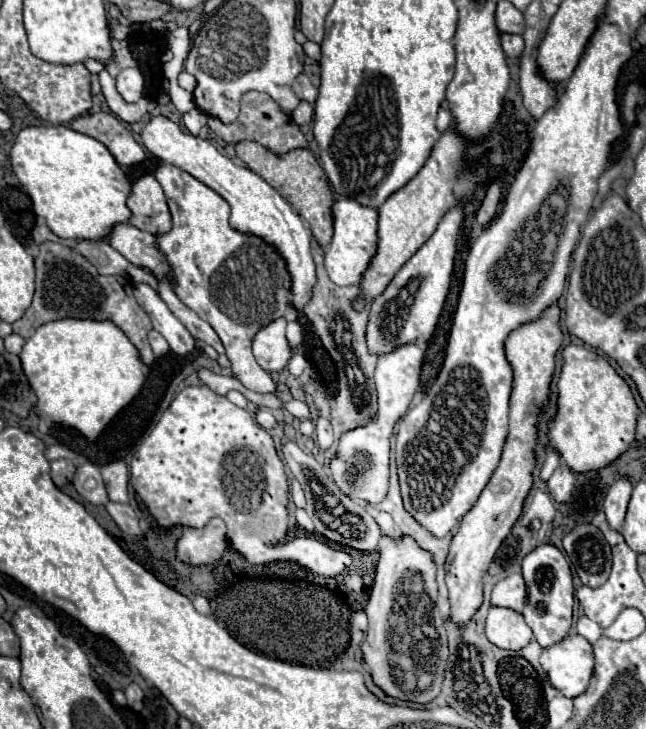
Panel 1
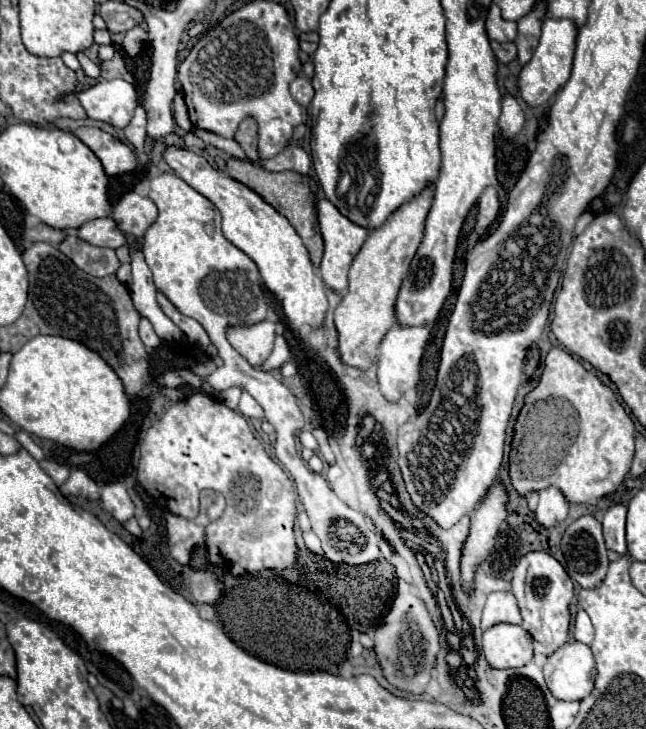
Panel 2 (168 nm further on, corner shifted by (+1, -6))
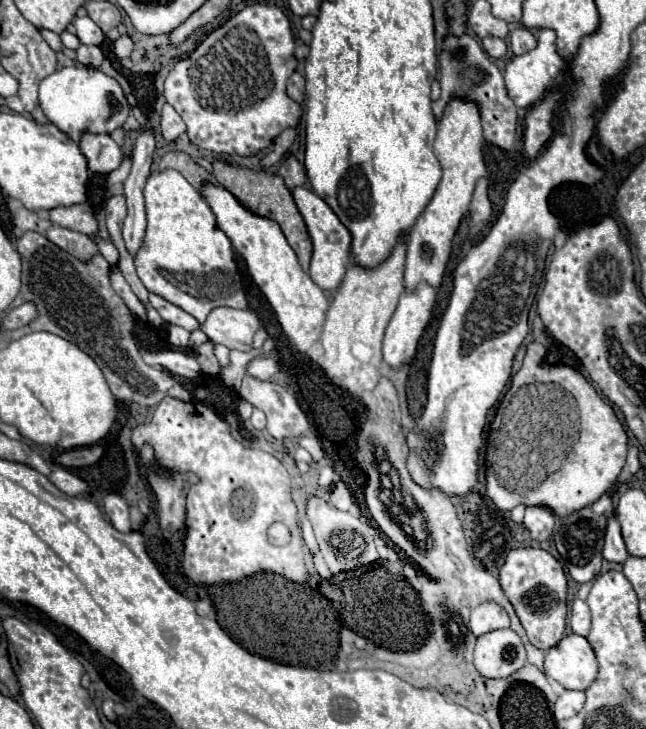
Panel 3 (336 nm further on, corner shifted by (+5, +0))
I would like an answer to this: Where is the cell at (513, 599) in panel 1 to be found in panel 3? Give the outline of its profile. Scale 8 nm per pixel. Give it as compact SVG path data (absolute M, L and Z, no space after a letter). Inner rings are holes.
M481 603L477 609L473 609L471 613L471 621L469 621L469 629L475 637L485 635L487 631L495 631L495 629L507 629L509 627L509 617L505 613L503 607L499 607L497 603Z

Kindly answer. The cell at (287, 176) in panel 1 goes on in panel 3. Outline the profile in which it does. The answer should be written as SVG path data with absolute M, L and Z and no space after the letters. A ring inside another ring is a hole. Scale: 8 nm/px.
M213 161L213 175L215 175L215 181L221 187L225 187L229 193L233 193L235 199L239 199L239 203L245 209L249 209L255 215L261 215L261 217L267 217L267 219L273 219L273 221L279 223L285 239L289 241L289 245L297 253L297 259L299 259L303 271L307 271L309 269L309 261L311 261L311 251L313 251L311 239L309 239L309 233L305 229L303 217L301 217L301 213L295 207L291 191L285 187L283 179L279 175L267 173L267 171L253 171L253 169L243 169L243 167L231 167L225 161Z

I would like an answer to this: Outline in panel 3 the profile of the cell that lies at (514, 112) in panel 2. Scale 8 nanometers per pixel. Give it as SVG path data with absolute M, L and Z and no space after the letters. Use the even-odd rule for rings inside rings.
M469 33L459 35L445 35L439 55L439 71L441 71L441 97L433 101L433 115L439 121L443 117L445 105L451 99L471 101L479 107L481 125L483 125L483 139L495 147L505 151L513 149L515 141L515 125L517 125L517 107L509 99L503 87L501 71L491 63L489 55L481 49L477 39Z

